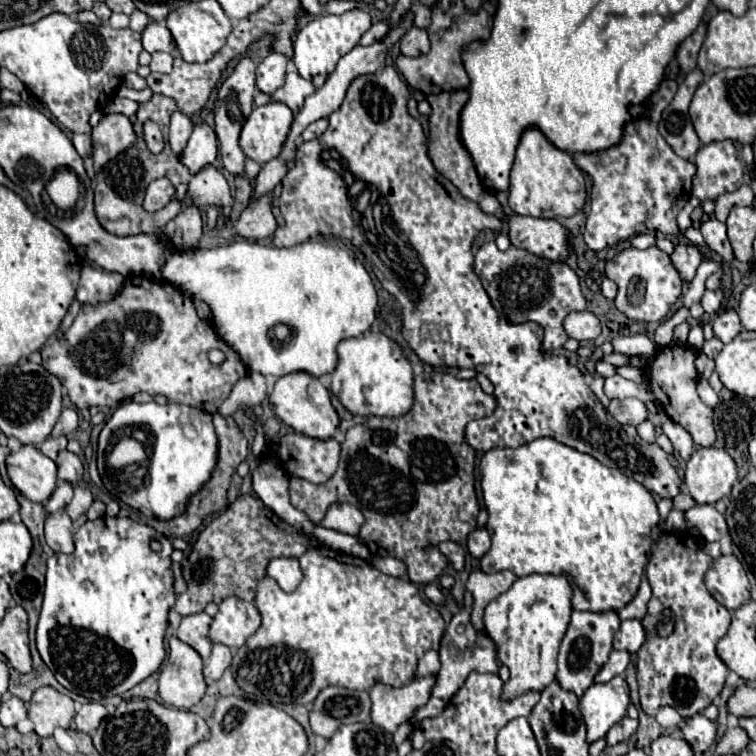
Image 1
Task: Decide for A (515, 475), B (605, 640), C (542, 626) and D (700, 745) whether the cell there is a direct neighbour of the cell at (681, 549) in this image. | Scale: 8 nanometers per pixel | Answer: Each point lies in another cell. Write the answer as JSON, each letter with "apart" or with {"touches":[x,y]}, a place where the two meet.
{"A":{"touches":[648,560]},"B":"apart","C":"apart","D":{"touches":[692,716]}}

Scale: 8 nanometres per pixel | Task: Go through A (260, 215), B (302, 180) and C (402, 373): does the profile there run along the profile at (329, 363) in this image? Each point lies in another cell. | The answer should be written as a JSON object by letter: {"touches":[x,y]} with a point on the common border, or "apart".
{"A":{"touches":[249,239]},"B":{"touches":[315,238]},"C":{"touches":[338,344]}}

